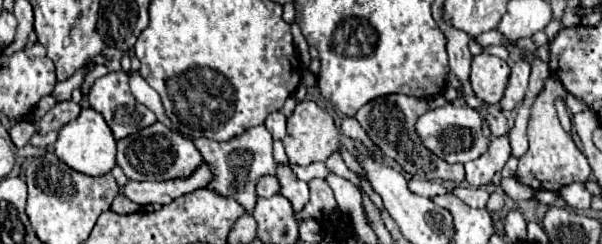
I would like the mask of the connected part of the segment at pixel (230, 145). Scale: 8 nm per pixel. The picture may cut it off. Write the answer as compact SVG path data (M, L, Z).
M266 125L250 127L240 137L234 137L226 143L216 143L210 139L192 139L194 145L200 149L202 157L206 157L210 169L214 171L214 181L208 185L208 189L214 189L220 195L234 197L248 213L252 213L256 205L256 179L262 175L274 175L274 157L272 157L272 135L266 131Z

